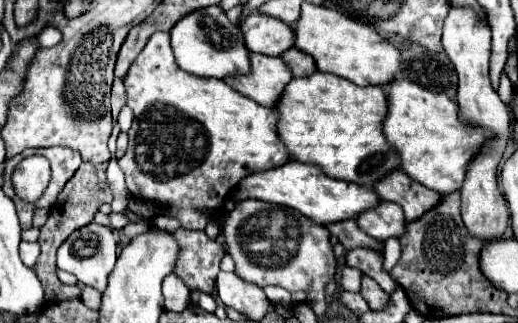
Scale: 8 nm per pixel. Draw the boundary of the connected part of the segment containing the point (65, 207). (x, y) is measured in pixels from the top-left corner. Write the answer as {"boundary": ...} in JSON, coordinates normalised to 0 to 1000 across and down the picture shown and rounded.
{"boundary":[[[160,505],[149,523],[149,536],[122,579],[118,604],[110,610],[110,628],[98,641],[98,659],[95,659],[91,690],[79,703],[79,721],[75,721],[79,789],[75,789],[75,808],[68,820],[71,858],[83,876],[87,920],[91,920],[95,938],[102,938],[102,932],[125,932],[125,926],[153,926],[156,920],[156,895],[153,889],[133,889],[133,882],[122,882],[122,876],[114,889],[110,827],[106,827],[106,783],[110,783],[118,746],[125,746],[125,734],[133,734],[133,721],[141,721],[145,709],[176,690],[180,672],[183,672],[183,659],[191,653],[191,641],[199,628],[214,628],[214,622],[218,622],[218,604],[214,604],[210,567],[203,554],[203,511]]]}

